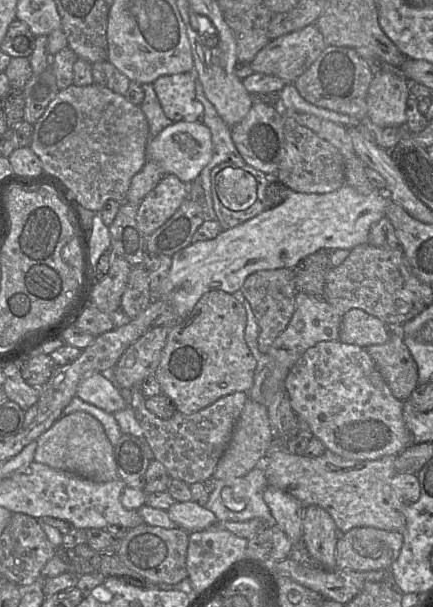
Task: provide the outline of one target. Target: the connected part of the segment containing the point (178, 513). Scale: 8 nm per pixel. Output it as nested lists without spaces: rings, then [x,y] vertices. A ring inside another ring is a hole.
[[[192,500],[175,502],[167,512],[177,527],[189,533],[206,530],[217,522],[212,511]]]

